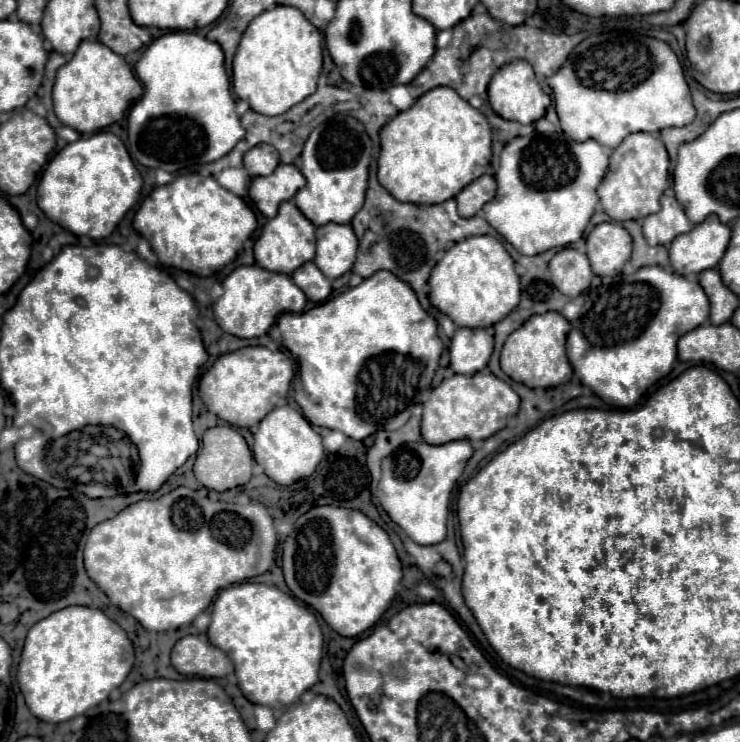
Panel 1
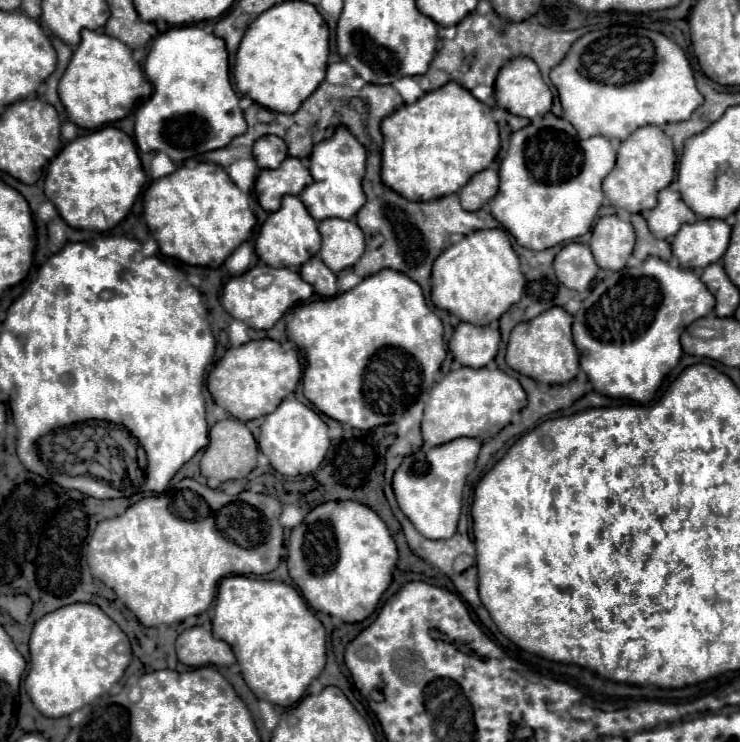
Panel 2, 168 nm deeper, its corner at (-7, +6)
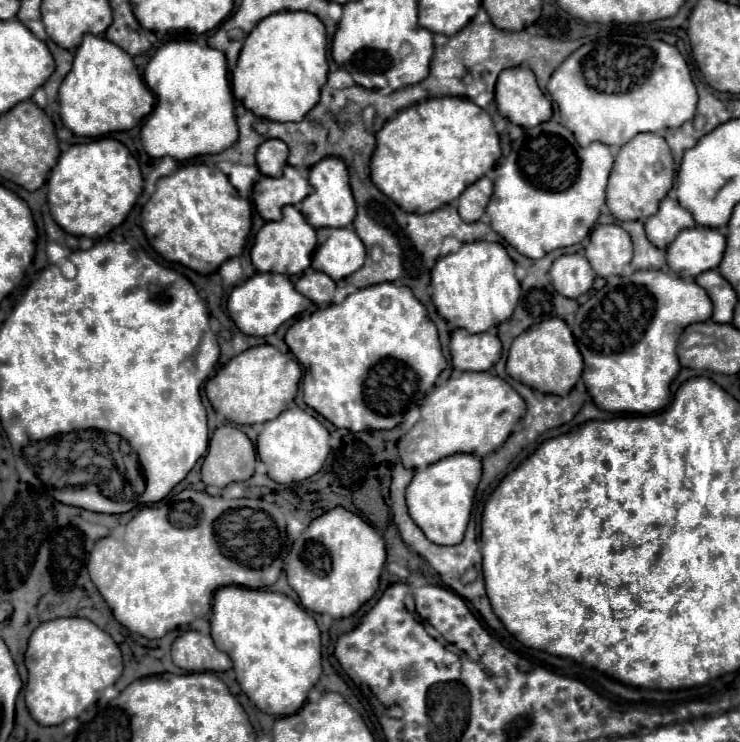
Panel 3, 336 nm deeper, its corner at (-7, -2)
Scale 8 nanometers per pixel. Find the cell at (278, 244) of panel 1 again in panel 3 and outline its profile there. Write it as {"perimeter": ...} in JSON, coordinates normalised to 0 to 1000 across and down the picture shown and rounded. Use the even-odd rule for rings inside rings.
{"perimeter":[[[399,278],[382,280],[382,294],[374,299],[361,299],[345,318],[345,329],[339,334],[339,353],[347,367],[374,367],[374,369],[407,369],[420,358],[420,345],[428,332],[426,307],[412,299],[407,286]]]}

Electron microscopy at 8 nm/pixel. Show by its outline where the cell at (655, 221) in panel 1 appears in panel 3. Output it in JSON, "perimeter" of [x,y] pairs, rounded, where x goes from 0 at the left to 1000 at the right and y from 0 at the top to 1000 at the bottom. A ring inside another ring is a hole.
{"perimeter":[[[896,267],[891,275],[891,286],[874,294],[872,313],[874,313],[874,321],[888,334],[899,337],[920,310],[936,307],[936,305],[939,305],[936,291],[926,286],[926,280],[920,280],[915,270]]]}

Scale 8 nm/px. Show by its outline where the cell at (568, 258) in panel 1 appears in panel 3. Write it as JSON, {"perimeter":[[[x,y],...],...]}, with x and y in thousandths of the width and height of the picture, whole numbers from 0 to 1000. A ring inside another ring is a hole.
{"perimeter":[[[764,342],[742,364],[747,388],[766,402],[788,399],[804,377],[804,367],[788,342]]]}

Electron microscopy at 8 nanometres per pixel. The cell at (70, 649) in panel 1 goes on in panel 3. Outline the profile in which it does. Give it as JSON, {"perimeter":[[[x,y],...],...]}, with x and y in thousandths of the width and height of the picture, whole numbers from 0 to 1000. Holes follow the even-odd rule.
{"perimeter":[[[82,833],[61,838],[53,846],[47,846],[39,860],[39,873],[34,879],[34,895],[39,903],[34,925],[34,949],[45,970],[53,973],[55,978],[77,978],[93,968],[104,968],[118,951],[134,943],[136,933],[145,925],[155,922],[155,916],[164,911],[166,903],[161,871],[145,852],[139,852],[134,844],[128,844],[115,833]]]}

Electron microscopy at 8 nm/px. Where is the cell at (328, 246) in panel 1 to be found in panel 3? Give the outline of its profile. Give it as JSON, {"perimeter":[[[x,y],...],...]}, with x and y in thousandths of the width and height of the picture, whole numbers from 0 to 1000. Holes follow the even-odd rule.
{"perimeter":[[[431,307],[428,310],[428,337],[423,342],[420,361],[428,367],[439,367],[453,380],[466,377],[477,367],[482,367],[493,353],[493,332],[477,307]]]}

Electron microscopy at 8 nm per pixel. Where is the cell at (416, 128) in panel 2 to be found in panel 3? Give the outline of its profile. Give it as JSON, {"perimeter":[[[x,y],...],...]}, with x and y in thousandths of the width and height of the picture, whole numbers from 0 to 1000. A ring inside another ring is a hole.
{"perimeter":[[[618,129],[580,132],[542,148],[534,159],[523,162],[509,178],[509,197],[501,210],[501,245],[542,283],[577,288],[599,275],[612,272],[620,261],[650,237],[655,237],[677,210],[674,183],[666,173],[664,156],[642,137]]]}

